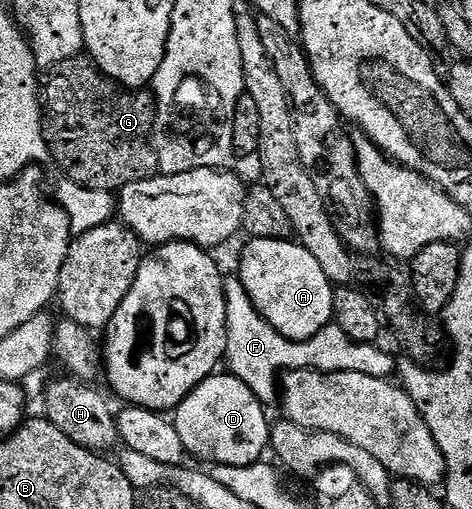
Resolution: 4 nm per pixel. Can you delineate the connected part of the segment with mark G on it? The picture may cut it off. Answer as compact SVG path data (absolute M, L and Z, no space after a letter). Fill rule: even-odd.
M78 57L76 59L68 59L62 63L56 63L54 67L48 68L46 77L39 87L39 98L41 100L41 128L43 129L43 137L45 144L49 147L49 154L52 162L57 162L59 166L65 170L64 174L72 179L80 186L89 190L103 190L112 193L120 192L121 188L138 183L139 181L147 181L154 178L158 174L157 159L155 149L153 148L153 129L157 115L157 97L149 89L126 89L113 82L108 75L101 72L96 63L88 57Z

